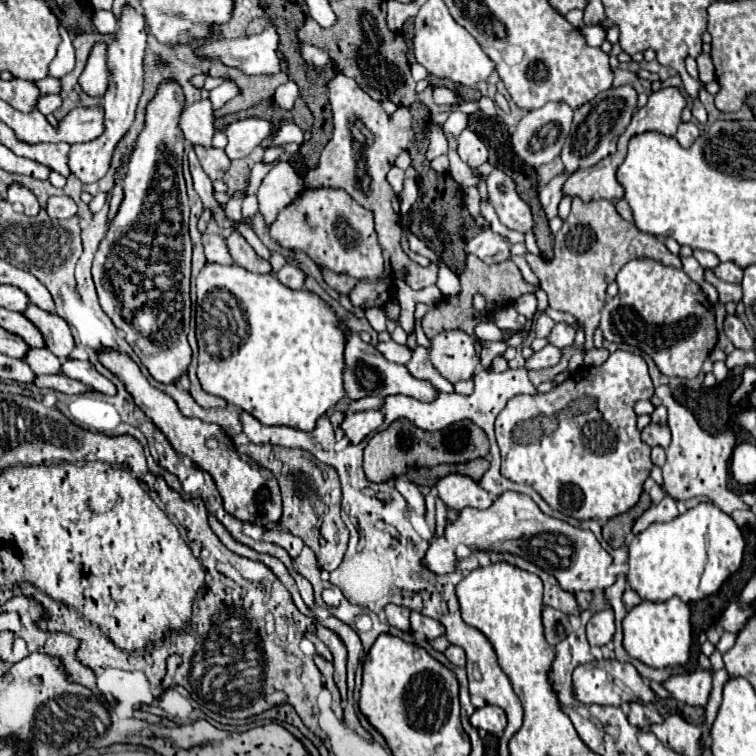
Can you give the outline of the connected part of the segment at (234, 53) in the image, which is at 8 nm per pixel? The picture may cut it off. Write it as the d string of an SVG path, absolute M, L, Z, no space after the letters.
M268 26L256 36L242 36L232 42L216 42L200 48L206 56L234 66L244 74L274 74L280 70L278 58L278 34Z

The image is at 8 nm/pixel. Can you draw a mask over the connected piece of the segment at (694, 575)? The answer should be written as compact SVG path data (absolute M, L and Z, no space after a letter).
M700 502L670 522L652 524L634 536L628 548L626 580L642 600L666 602L674 594L696 602L714 594L734 574L744 556L744 538L738 524L712 502Z

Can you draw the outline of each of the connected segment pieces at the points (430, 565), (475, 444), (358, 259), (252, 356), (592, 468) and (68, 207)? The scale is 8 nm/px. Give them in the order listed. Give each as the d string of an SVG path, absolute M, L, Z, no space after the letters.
M504 492L500 494L490 508L462 508L456 512L456 518L450 520L444 528L442 536L432 538L422 564L434 574L450 574L458 566L456 546L468 546L470 550L498 552L498 554L516 554L544 572L552 574L558 584L576 594L588 590L604 590L614 584L614 576L608 574L612 564L612 556L600 546L596 536L590 530L576 528L564 520L546 516L526 494L520 492Z
M406 418L394 420L384 432L378 432L370 438L368 446L364 448L364 470L368 480L384 482L388 478L396 478L404 474L412 466L436 466L436 464L460 464L468 462L478 456L488 454L488 438L480 426L470 420L462 420L444 430L444 438L436 438L420 428L416 428Z
M320 188L304 190L300 198L280 210L276 224L272 224L270 236L284 248L296 248L306 252L318 266L326 266L332 272L348 274L360 282L350 294L354 306L372 308L384 306L394 294L390 282L374 282L382 270L382 250L372 230L372 214L364 210L346 190L342 188Z
M206 264L202 272L196 278L196 292L198 292L198 302L196 302L196 338L198 338L198 380L204 388L204 392L214 394L218 398L224 398L228 404L234 404L252 416L256 416L260 422L266 426L290 426L302 432L308 432L314 428L316 420L332 408L338 400L342 400L344 394L344 384L342 384L342 370L344 370L344 334L338 330L336 314L312 292L308 290L292 290L280 284L280 280L272 274L256 274L248 272L242 266L222 266L222 264Z
M616 350L614 354L610 354L610 358L600 364L600 366L584 366L580 368L576 374L572 374L566 382L554 386L550 392L546 394L518 394L514 398L508 400L506 408L498 414L496 418L496 440L498 440L498 446L500 446L500 454L502 454L502 476L512 480L512 482L518 482L518 484L528 484L532 486L546 502L552 510L558 510L562 512L564 516L570 516L570 518L576 518L576 520L590 520L590 518L600 518L602 522L606 522L608 518L614 518L618 514L624 514L628 512L640 498L642 494L642 486L644 486L644 480L648 478L650 470L652 470L652 460L650 460L650 446L644 444L640 440L640 432L636 428L636 412L634 412L634 404L638 400L650 400L654 394L654 386L652 386L652 380L650 380L650 374L648 374L648 366L644 362L642 356L638 354L630 354L630 352L622 352L622 350Z
M52 196L46 212L50 218L72 218L76 214L76 204L70 196Z

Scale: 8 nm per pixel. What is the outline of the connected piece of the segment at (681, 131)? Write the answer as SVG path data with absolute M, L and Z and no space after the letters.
M682 122L678 126L678 132L676 132L676 140L682 144L682 146L690 146L696 138L698 138L700 130L694 122Z

